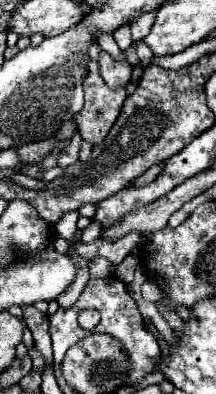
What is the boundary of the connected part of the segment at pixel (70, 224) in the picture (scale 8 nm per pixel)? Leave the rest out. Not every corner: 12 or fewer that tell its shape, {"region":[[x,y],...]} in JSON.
{"region":[[68,211],[54,225],[58,237],[74,239],[78,213]]}

